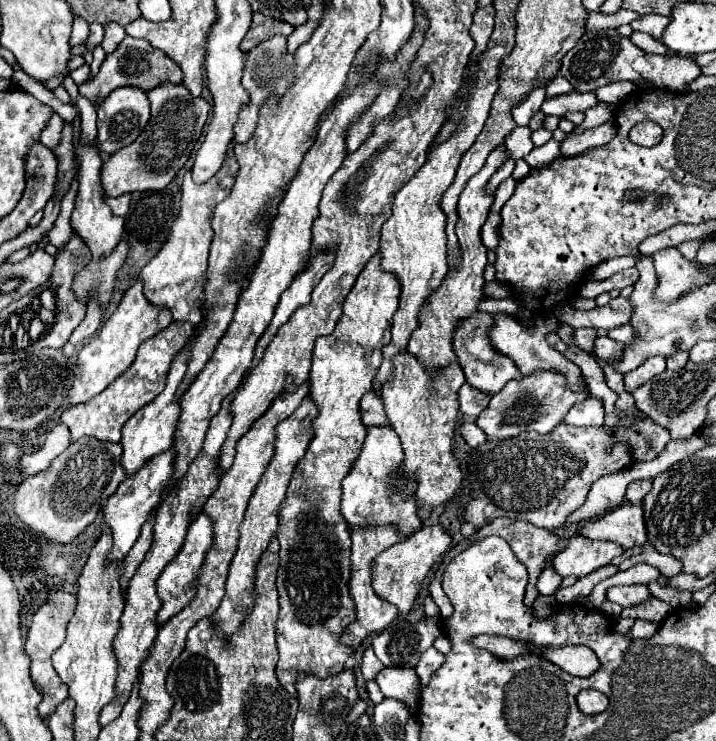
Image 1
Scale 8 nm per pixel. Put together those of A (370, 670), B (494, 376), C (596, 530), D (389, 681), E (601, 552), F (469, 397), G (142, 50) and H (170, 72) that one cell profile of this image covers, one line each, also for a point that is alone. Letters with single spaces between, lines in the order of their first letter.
A
B
C
D
E
F
G H

